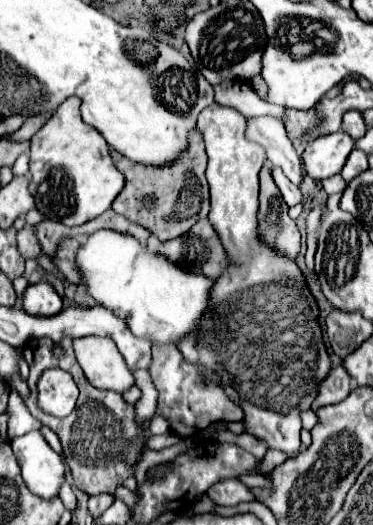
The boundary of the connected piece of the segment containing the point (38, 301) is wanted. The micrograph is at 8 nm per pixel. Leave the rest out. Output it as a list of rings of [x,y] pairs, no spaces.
[[[40,281],[34,285],[28,285],[22,293],[22,309],[30,315],[56,315],[62,309],[60,295],[52,289],[52,285]]]

